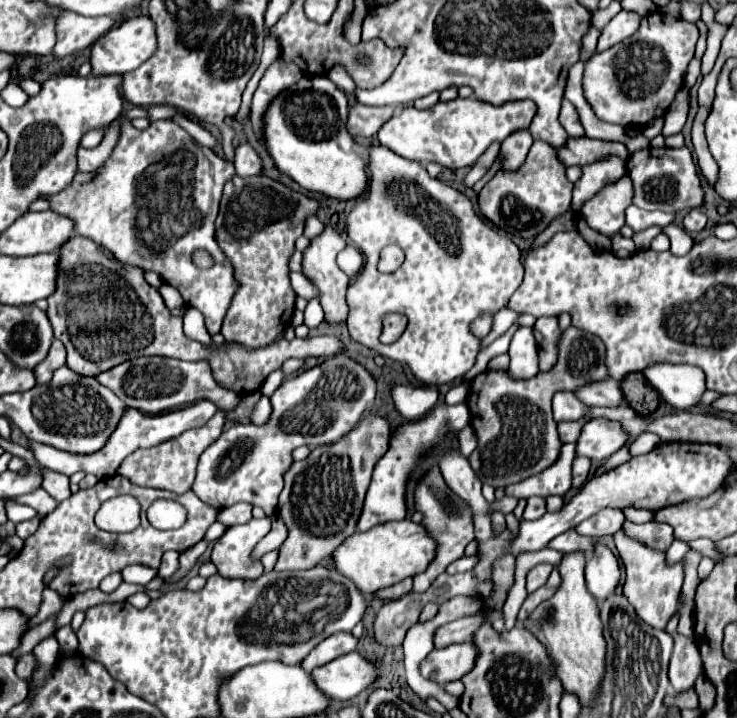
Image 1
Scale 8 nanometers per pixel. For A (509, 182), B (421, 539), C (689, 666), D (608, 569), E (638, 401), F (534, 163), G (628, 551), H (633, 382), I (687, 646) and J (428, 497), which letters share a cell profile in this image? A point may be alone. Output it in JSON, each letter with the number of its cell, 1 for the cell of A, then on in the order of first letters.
{"A":1,"B":2,"C":3,"D":4,"E":5,"F":1,"G":6,"H":5,"I":3,"J":7}

